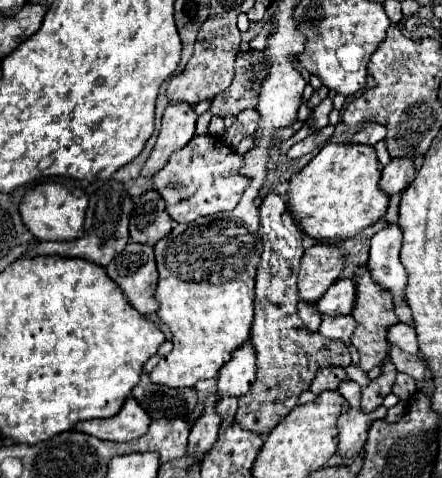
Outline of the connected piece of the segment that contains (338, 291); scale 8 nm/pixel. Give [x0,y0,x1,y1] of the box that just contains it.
[315,278,355,316]

